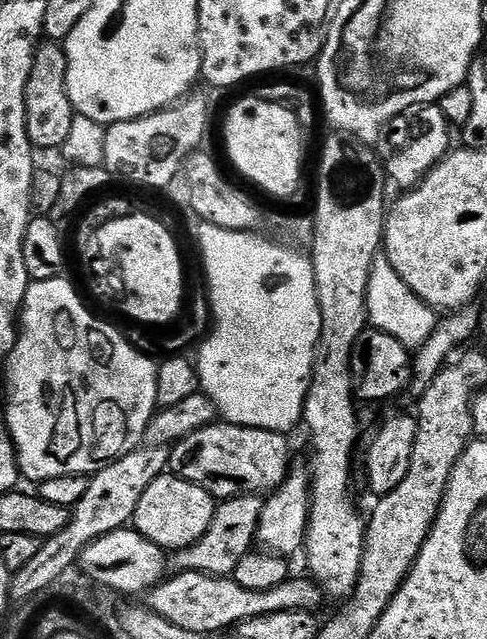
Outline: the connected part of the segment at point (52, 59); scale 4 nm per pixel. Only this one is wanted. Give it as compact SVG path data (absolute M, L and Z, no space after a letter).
M42 41L33 57L31 76L27 76L25 89L25 119L29 143L38 151L60 151L63 140L67 140L67 135L71 133L74 117L75 111L67 92L65 47L60 42Z

